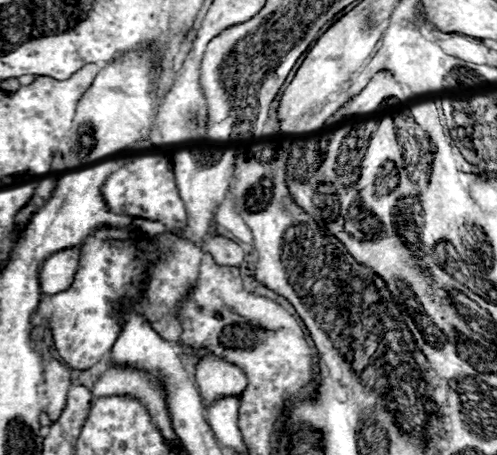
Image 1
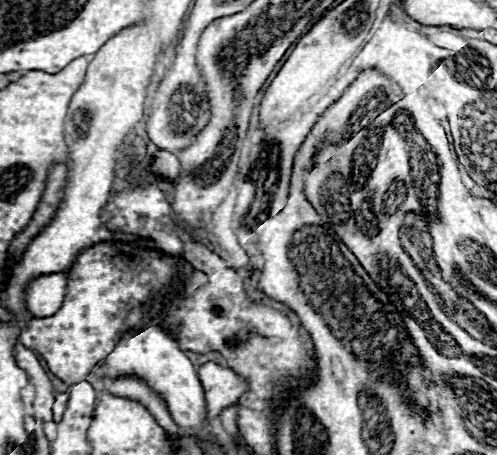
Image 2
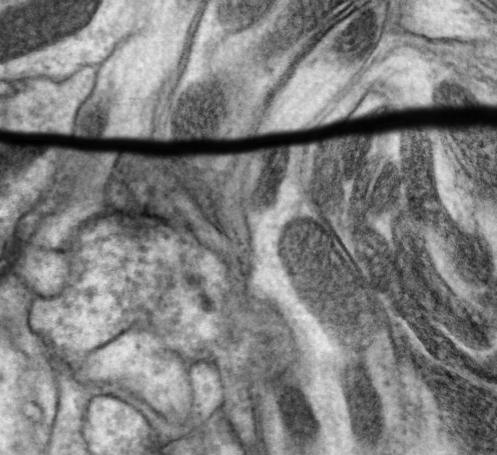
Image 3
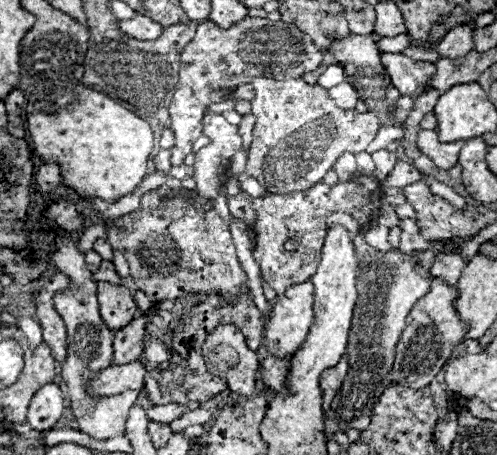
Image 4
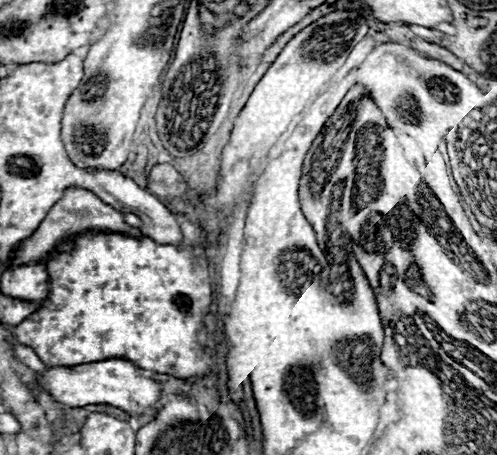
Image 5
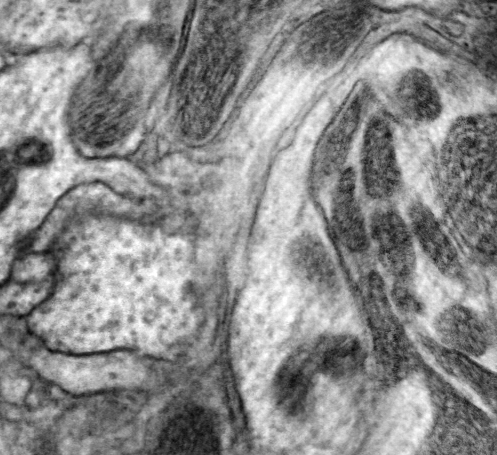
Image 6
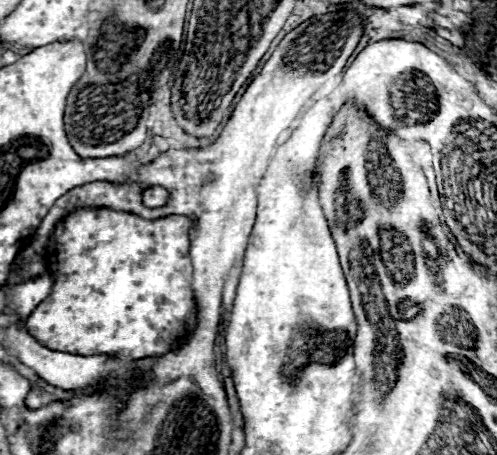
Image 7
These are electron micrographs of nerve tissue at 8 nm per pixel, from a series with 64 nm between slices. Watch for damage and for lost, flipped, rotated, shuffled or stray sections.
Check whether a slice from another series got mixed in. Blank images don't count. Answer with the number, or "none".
4

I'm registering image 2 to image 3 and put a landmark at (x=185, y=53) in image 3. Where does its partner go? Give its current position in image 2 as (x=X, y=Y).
(x=178, y=39)

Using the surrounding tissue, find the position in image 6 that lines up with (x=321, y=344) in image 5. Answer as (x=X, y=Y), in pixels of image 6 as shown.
(x=311, y=354)

